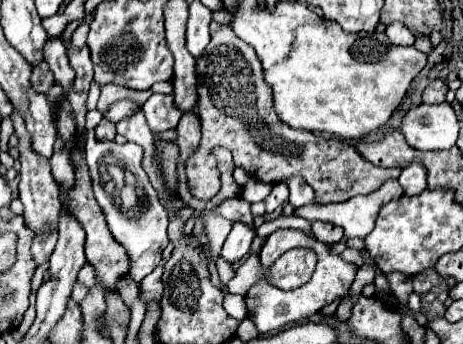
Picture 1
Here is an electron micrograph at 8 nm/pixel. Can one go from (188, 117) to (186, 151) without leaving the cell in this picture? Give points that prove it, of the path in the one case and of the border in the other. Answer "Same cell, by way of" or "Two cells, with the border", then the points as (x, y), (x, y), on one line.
Same cell, by way of (192, 134)

